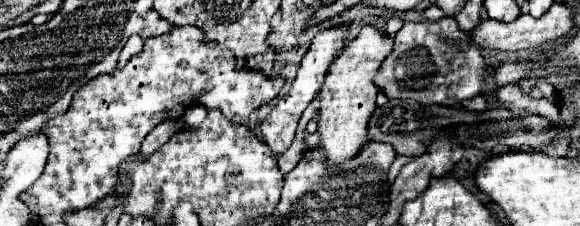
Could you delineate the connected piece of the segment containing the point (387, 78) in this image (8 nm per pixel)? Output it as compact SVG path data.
M442 17L440 21L404 21L404 27L396 33L394 51L384 61L374 83L390 99L414 99L426 105L456 107L460 101L482 93L486 72L482 49L472 43L470 33L460 29L456 19Z

